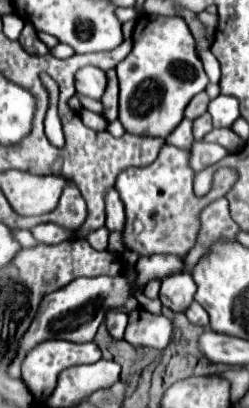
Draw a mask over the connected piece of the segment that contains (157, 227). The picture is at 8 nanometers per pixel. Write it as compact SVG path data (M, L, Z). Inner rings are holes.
M164 144L158 158L142 168L126 168L116 178L116 188L120 200L126 208L126 228L124 244L128 250L142 254L182 254L186 256L196 244L200 228L200 212L214 200L222 198L224 190L212 190L210 194L198 198L192 190L194 170L190 168L190 150L182 150ZM134 220L144 224L140 234L134 234Z

